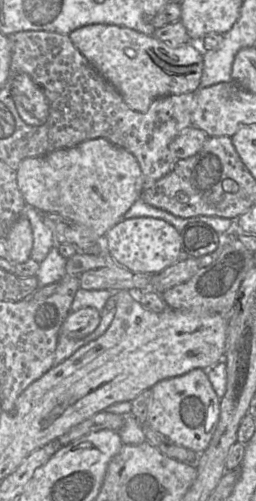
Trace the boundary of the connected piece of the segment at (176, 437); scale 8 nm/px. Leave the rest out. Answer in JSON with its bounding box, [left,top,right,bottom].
[147,369,220,454]

